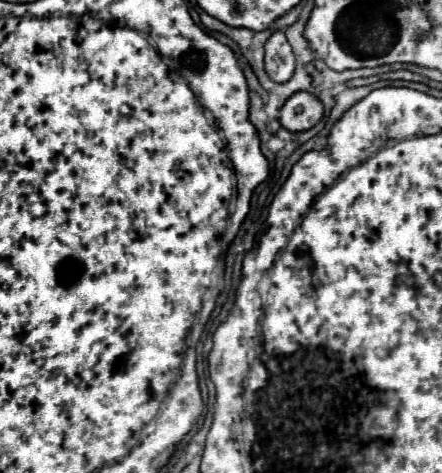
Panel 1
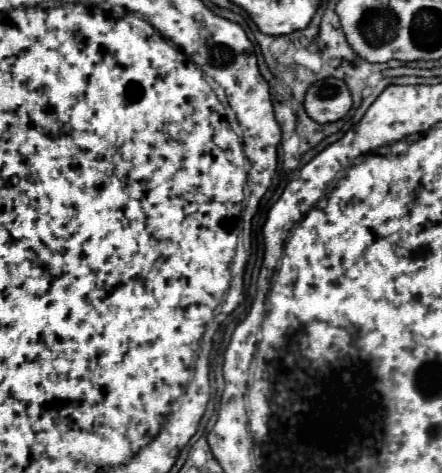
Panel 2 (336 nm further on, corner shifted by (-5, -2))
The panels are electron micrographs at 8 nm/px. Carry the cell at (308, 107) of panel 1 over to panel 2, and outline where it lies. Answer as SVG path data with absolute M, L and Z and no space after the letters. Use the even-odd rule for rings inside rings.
M324 78L308 88L304 106L312 120L320 124L336 122L352 108L352 96L344 80Z

